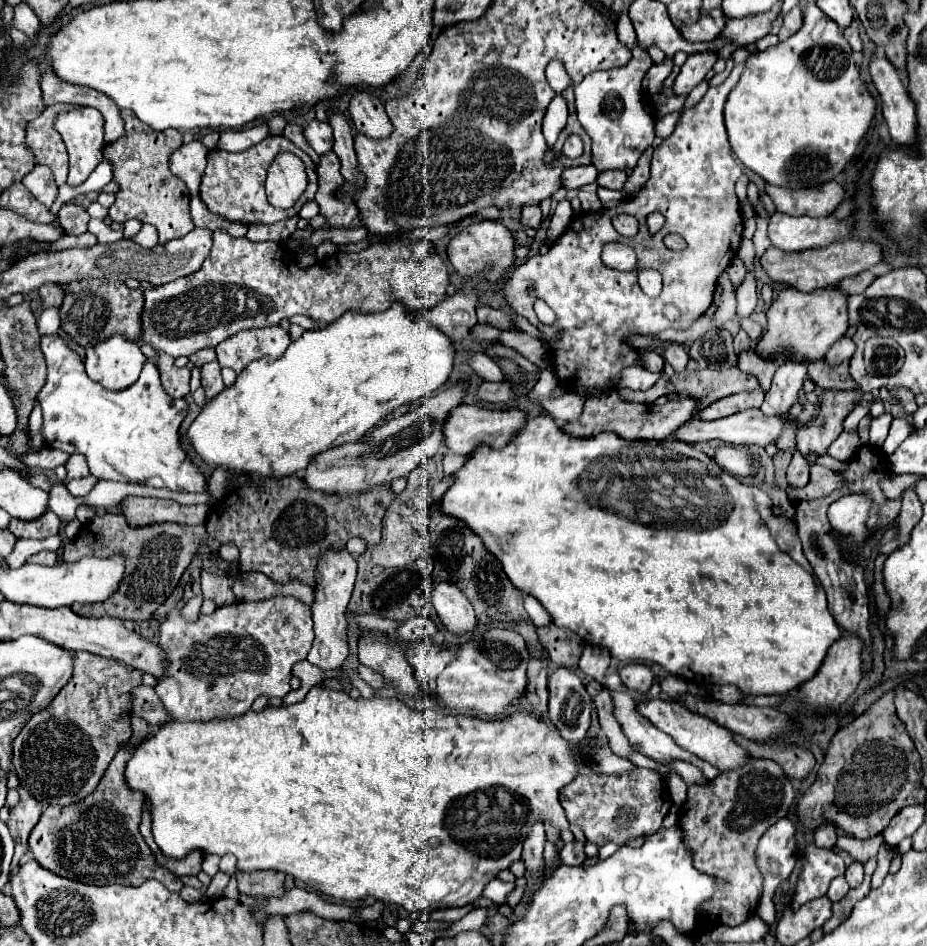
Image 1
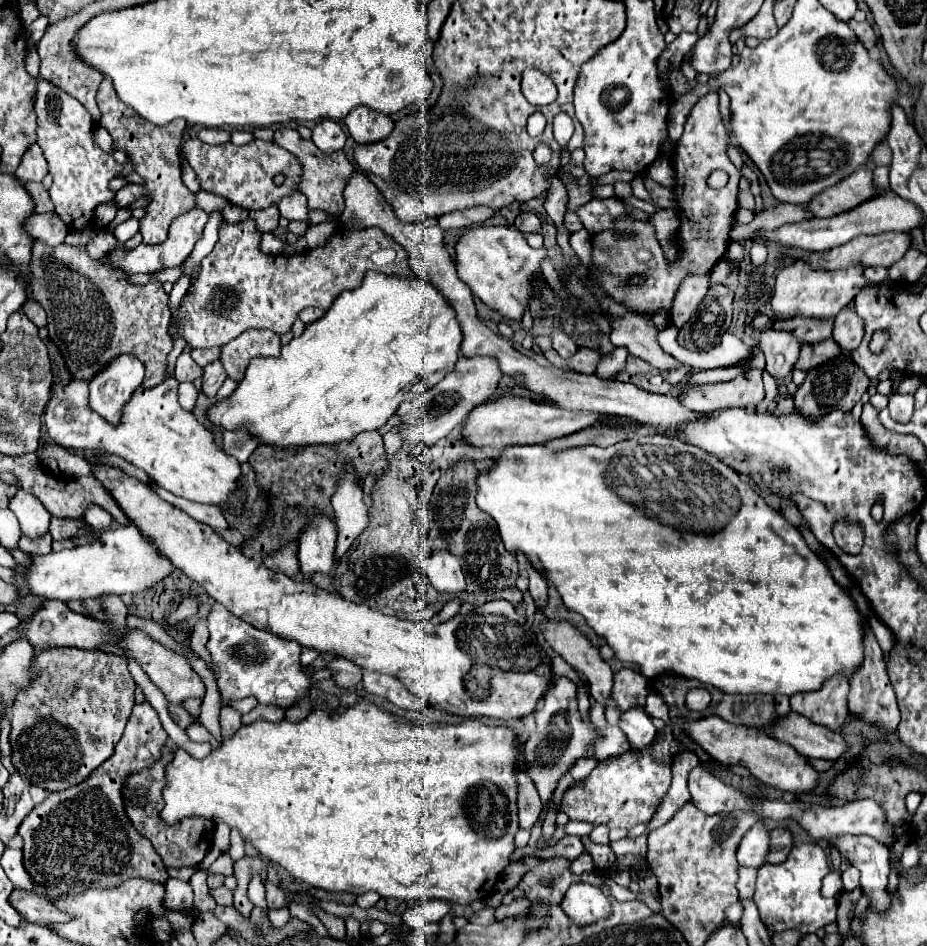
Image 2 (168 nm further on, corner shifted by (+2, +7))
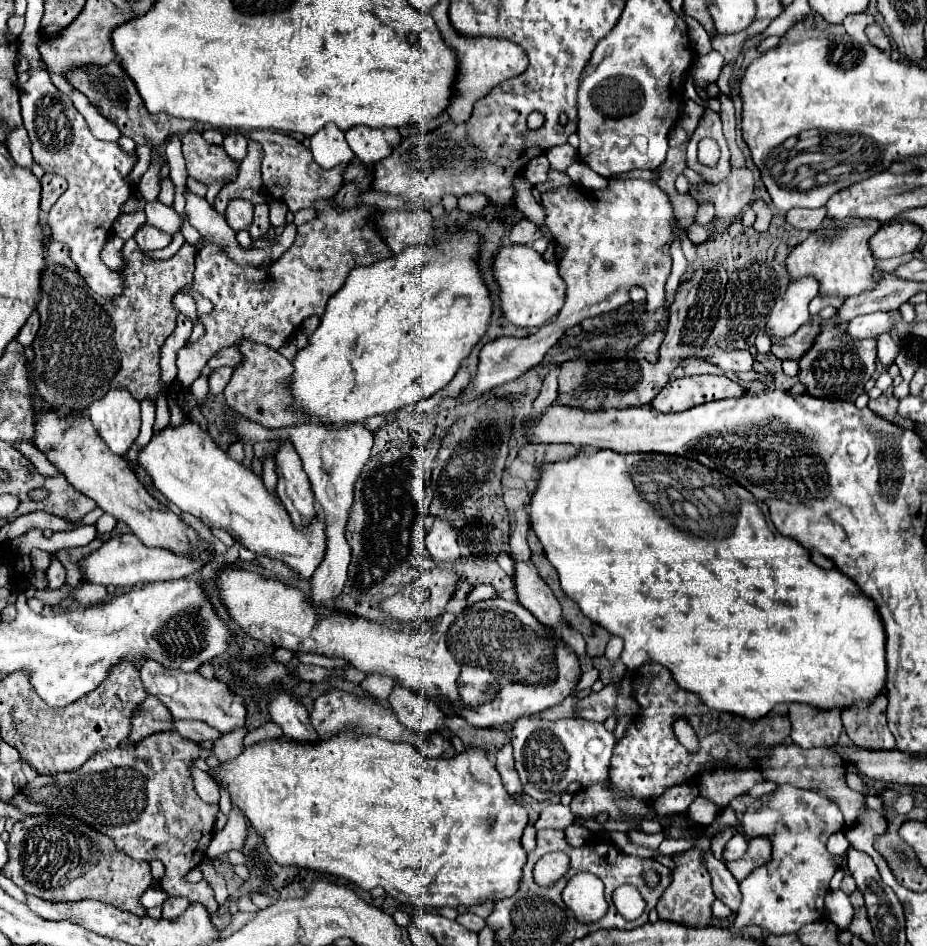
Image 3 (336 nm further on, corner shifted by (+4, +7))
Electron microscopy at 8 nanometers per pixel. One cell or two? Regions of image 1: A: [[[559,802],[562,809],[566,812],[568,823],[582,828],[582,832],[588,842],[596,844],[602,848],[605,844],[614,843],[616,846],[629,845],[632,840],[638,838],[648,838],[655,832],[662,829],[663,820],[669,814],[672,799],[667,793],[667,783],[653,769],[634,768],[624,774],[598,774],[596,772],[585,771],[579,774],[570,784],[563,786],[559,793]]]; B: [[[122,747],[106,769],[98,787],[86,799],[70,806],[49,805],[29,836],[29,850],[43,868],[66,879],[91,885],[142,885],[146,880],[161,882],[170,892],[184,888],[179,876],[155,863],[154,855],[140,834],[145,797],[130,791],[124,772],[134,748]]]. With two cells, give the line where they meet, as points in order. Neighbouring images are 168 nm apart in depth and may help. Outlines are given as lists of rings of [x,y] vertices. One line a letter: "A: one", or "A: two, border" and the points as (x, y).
A: one
B: one

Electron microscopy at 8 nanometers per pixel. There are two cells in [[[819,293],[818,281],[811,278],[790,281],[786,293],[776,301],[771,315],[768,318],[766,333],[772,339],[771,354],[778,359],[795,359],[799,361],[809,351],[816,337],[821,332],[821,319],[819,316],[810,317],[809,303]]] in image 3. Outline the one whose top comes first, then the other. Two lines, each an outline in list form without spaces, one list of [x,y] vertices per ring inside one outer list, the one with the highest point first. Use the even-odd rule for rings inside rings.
[[[811,278],[789,282],[786,293],[776,301],[767,320],[766,333],[772,344],[784,343],[802,325],[811,321],[809,303],[818,293],[818,281]]]
[[[819,316],[811,318],[811,321],[802,325],[784,343],[772,344],[771,354],[781,360],[795,359],[799,361],[812,348],[821,328]]]

